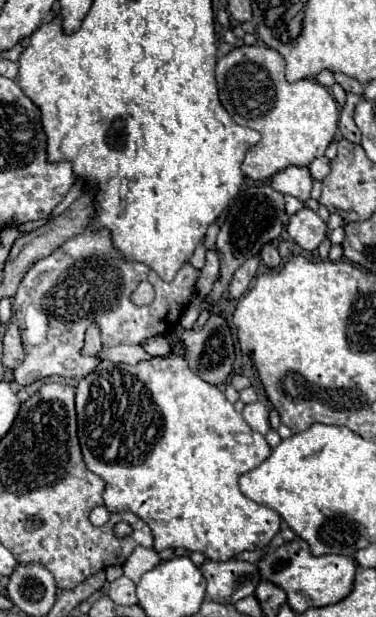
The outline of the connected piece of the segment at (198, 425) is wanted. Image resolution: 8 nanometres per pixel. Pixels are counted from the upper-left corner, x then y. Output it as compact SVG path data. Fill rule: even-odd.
M168 334L168 342L170 342L170 352L164 356L154 356L150 360L142 360L136 366L114 364L110 360L102 360L88 376L84 376L78 382L78 386L76 386L76 414L78 414L78 440L80 440L84 462L86 462L90 472L98 474L106 482L104 502L106 502L106 508L110 512L116 512L116 510L134 512L140 520L144 520L150 526L150 530L154 534L154 550L156 552L160 552L164 548L186 548L186 550L202 552L210 560L224 562L224 560L234 558L234 554L238 554L238 552L260 550L278 534L282 520L272 508L262 508L254 500L246 498L238 488L238 476L246 474L248 470L252 470L260 462L264 462L264 458L268 458L268 454L270 454L270 446L266 444L262 434L256 434L254 430L250 430L250 426L244 422L244 418L234 410L234 406L226 400L226 396L216 386L204 382L196 372L190 370L188 358L186 358L188 352L184 348L182 338L178 334ZM238 434L250 434L252 442L250 444L238 444L234 440Z

